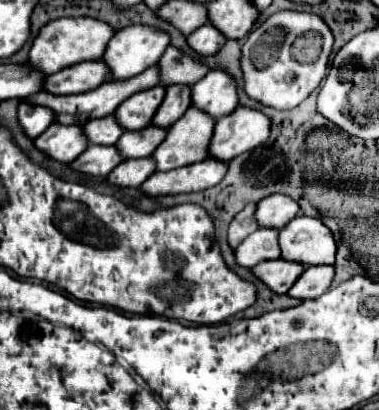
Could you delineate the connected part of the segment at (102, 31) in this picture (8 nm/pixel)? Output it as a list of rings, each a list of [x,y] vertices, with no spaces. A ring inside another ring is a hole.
[[[79,17],[55,19],[55,21],[47,23],[41,29],[41,33],[37,35],[37,39],[33,41],[33,47],[29,51],[29,63],[47,75],[53,75],[53,73],[61,71],[63,67],[101,59],[103,51],[107,49],[107,43],[111,41],[113,35],[115,35],[115,29],[107,23],[101,23],[101,19],[79,19]],[[87,57],[93,57],[93,59],[87,59]]]

